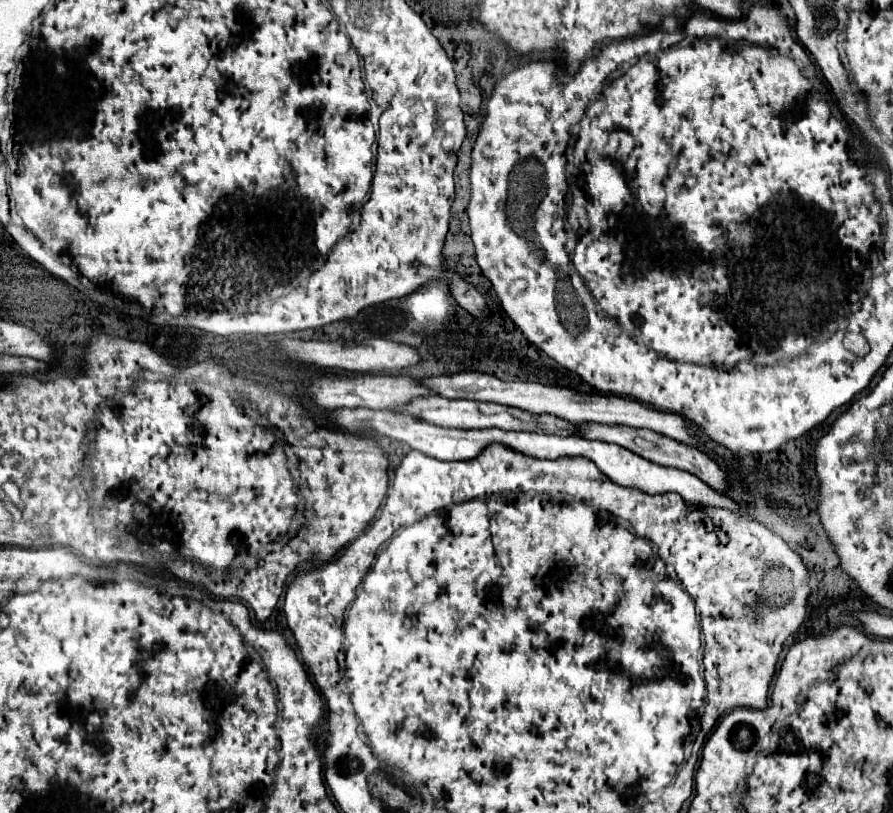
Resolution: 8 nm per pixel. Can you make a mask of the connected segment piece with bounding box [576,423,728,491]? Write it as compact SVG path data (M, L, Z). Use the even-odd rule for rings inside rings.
M580 423L576 425L576 435L578 437L586 437L586 439L598 439L598 441L606 441L606 443L616 443L636 455L642 455L644 459L650 459L652 463L658 465L666 465L666 467L676 467L682 471L688 471L696 477L700 477L704 483L708 483L710 487L714 487L716 491L726 491L728 483L726 483L726 475L724 471L702 451L678 443L676 439L670 439L666 435L658 435L656 431L650 429L634 429L634 427L626 427L626 425L600 425L600 423Z

